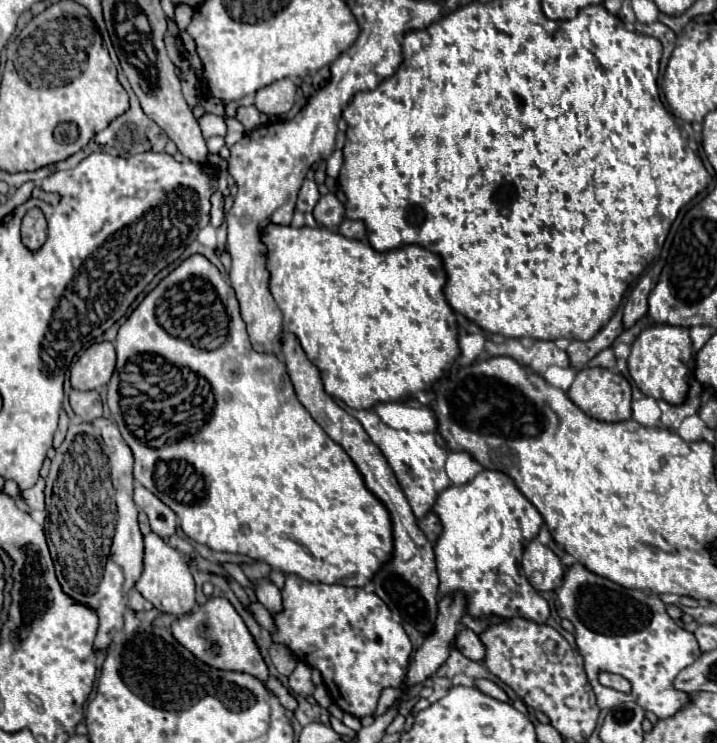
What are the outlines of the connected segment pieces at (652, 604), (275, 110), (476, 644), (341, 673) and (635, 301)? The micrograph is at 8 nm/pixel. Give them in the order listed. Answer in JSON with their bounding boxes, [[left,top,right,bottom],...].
[[555,563,701,719],[255,79,297,115],[455,629,485,661],[273,575,411,719],[623,273,655,329]]

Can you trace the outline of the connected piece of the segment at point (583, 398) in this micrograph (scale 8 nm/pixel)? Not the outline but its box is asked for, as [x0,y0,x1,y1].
[567,367,631,421]

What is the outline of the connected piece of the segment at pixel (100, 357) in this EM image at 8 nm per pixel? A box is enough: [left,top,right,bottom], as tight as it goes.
[71,343,115,391]

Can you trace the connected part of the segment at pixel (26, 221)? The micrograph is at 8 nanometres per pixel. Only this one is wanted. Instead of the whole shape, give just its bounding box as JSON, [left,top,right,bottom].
[21,209,47,251]

